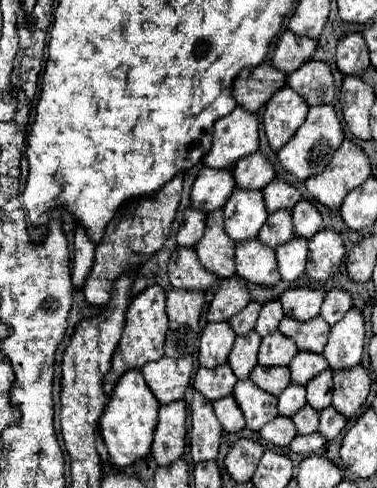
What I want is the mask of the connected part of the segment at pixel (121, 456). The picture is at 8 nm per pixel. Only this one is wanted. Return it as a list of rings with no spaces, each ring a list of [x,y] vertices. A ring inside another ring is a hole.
[[[131,369],[127,373],[123,373],[121,379],[117,381],[113,393],[109,395],[109,401],[107,401],[101,421],[99,421],[101,435],[105,439],[113,465],[129,467],[135,461],[149,455],[149,449],[153,443],[153,431],[157,425],[157,411],[159,411],[159,401],[147,387],[143,373],[139,369]]]

